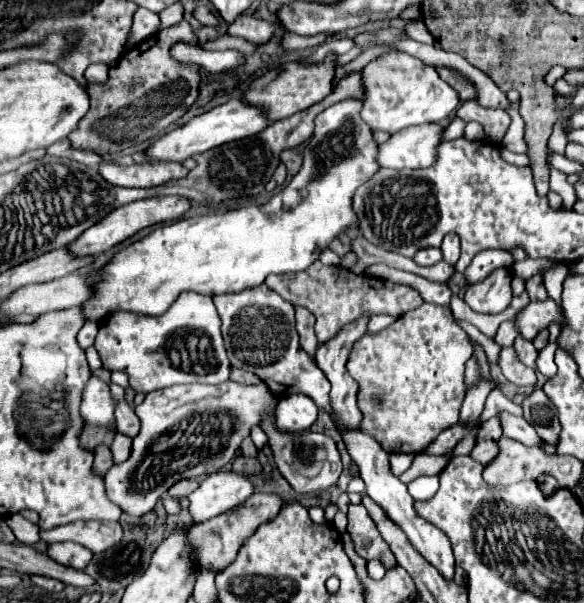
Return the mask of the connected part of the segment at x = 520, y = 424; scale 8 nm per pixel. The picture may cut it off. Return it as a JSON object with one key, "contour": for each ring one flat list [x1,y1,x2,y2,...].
{"contour":[[500,412,498,414,502,420,502,428,504,428,504,436,514,438,518,442,522,442,524,446,544,446,544,440,536,434,534,426,530,426,524,418,508,414,508,412]]}

